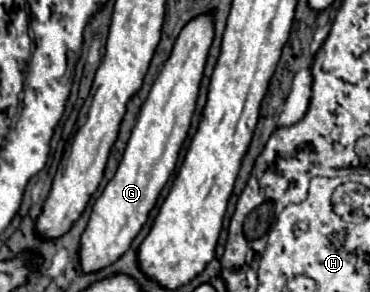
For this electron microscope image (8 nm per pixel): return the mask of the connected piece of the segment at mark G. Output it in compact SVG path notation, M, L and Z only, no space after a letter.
M198 16L180 32L170 58L166 60L148 94L148 100L144 102L144 108L140 110L118 172L94 204L90 222L82 234L80 266L84 272L100 270L120 258L130 248L140 228L146 224L148 212L154 208L160 190L176 168L178 152L190 128L190 118L196 106L198 86L212 38L214 24L210 16Z

